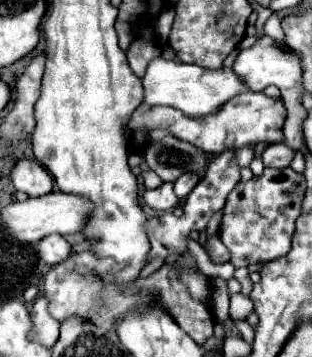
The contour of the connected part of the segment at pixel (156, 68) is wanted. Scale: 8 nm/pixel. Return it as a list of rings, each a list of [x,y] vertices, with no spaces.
[[[157,57],[149,63],[143,81],[145,89],[145,103],[153,105],[167,105],[183,111],[189,117],[203,117],[213,111],[219,111],[229,99],[245,91],[245,83],[227,67],[221,69],[205,69],[199,65],[187,63],[173,63],[163,57]]]

